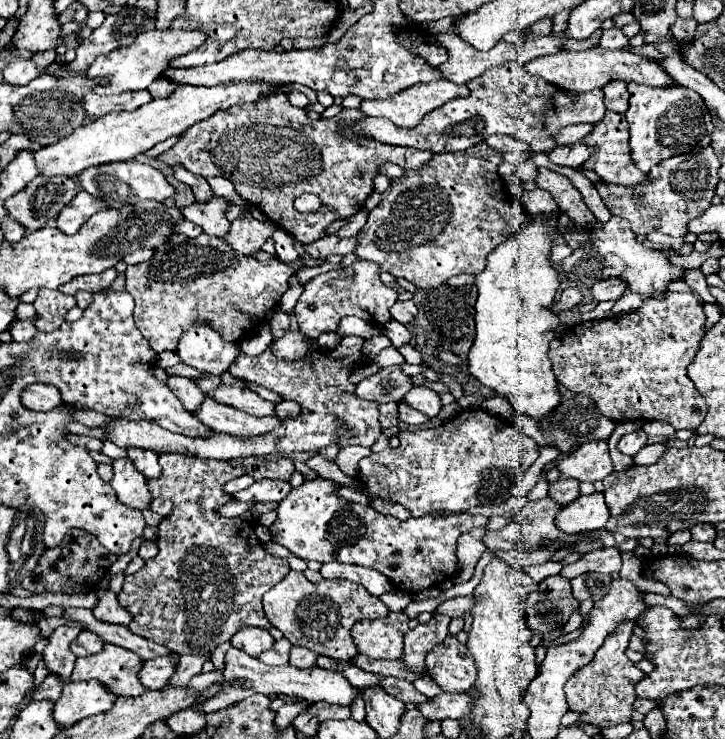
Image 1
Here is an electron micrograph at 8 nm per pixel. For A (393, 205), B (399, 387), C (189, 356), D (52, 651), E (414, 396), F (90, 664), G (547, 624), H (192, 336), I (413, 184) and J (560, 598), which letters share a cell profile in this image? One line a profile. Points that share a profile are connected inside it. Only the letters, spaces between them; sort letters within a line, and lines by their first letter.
A I
B
C H
D
E
F
G J

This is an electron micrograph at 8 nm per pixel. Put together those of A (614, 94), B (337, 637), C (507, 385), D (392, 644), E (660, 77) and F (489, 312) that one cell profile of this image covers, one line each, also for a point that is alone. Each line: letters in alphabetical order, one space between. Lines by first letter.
A
B
C F
D
E

